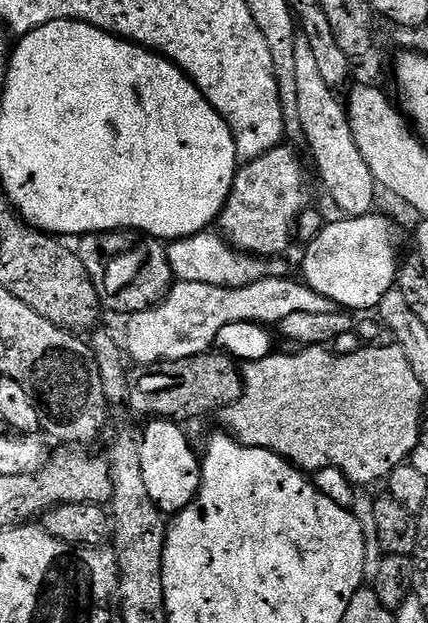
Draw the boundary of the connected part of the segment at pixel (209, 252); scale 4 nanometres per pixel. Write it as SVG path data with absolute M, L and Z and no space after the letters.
M206 229L186 239L175 239L168 244L171 269L176 280L182 283L202 283L220 287L246 287L260 279L285 277L290 274L289 267L281 257L265 258L250 255L248 251L238 251L228 239L216 230Z

